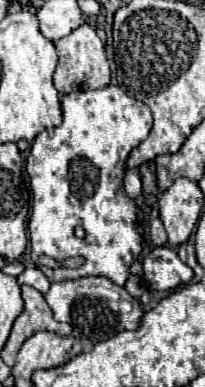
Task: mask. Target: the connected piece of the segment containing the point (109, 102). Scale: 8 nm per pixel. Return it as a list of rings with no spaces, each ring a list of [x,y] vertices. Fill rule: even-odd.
[[[111,84],[105,86],[105,90],[83,90],[77,94],[63,96],[61,110],[63,122],[55,128],[47,128],[45,132],[37,134],[27,158],[27,174],[31,178],[33,190],[33,212],[29,218],[31,258],[51,282],[99,274],[123,286],[131,276],[131,264],[139,260],[143,250],[143,212],[139,204],[133,198],[129,198],[123,190],[125,160],[129,152],[149,136],[149,130],[153,126],[151,110],[143,102],[127,96],[119,86]],[[75,226],[83,226],[85,238],[77,238],[73,234]],[[41,256],[51,256],[53,260],[81,256],[83,264],[79,268],[51,270],[39,264]]]

